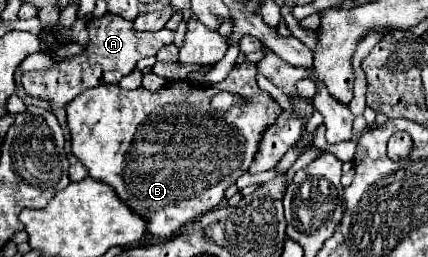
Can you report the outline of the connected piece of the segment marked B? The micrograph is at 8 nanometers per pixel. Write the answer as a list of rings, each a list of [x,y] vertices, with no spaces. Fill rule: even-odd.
[[[250,62],[234,66],[224,82],[208,88],[188,84],[186,80],[168,82],[156,92],[148,92],[144,88],[122,90],[116,84],[110,84],[86,90],[82,96],[66,104],[68,128],[72,132],[72,154],[88,168],[90,178],[110,186],[134,214],[146,220],[146,232],[156,240],[168,240],[182,226],[194,222],[198,216],[220,204],[226,188],[248,170],[254,150],[258,150],[262,128],[270,126],[270,122],[278,118],[278,110],[278,102],[258,88],[256,64]],[[222,90],[242,94],[244,98],[250,98],[250,102],[228,112],[216,112],[210,108],[210,98]]]

